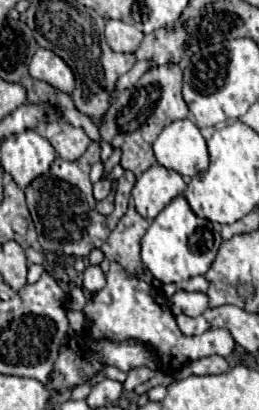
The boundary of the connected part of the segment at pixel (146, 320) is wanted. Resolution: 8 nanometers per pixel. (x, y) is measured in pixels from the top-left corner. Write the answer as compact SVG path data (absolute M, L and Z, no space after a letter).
M117 262L109 264L107 270L107 284L103 290L93 294L93 298L85 304L83 314L87 318L87 332L91 338L109 338L109 340L139 340L151 346L157 356L157 366L165 374L175 374L187 362L199 360L205 356L231 356L235 348L235 340L229 330L225 328L211 328L199 336L185 336L171 314L167 298L153 288L151 284L139 280L137 276L123 270Z

